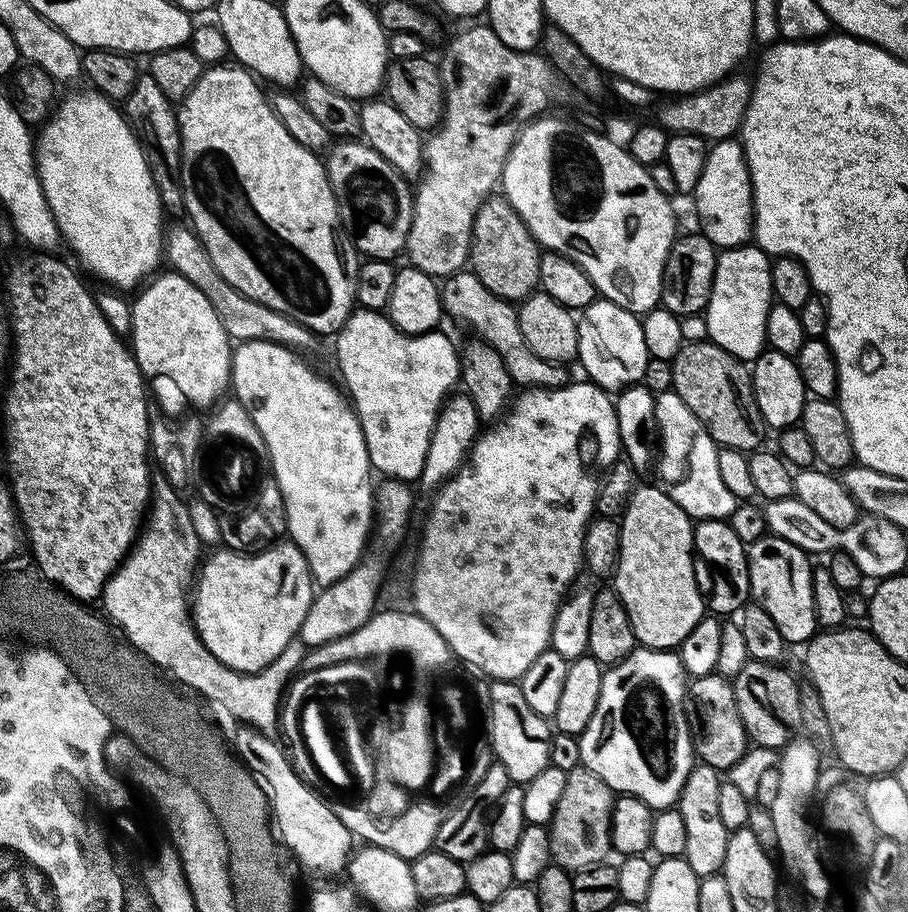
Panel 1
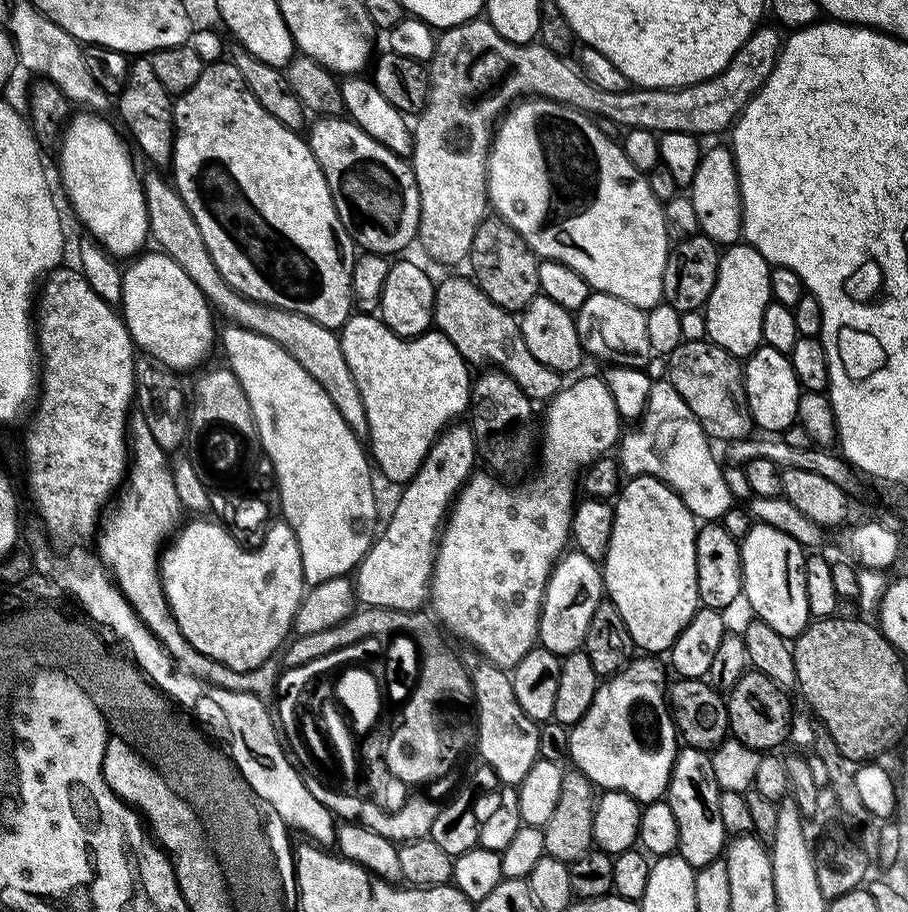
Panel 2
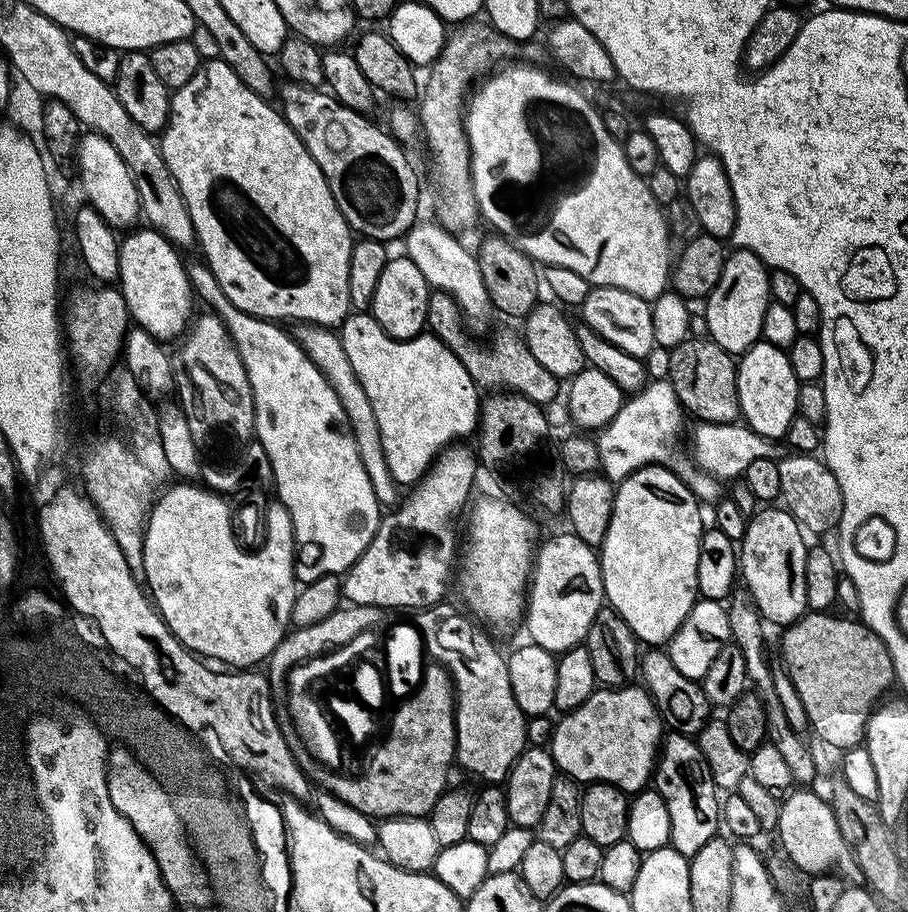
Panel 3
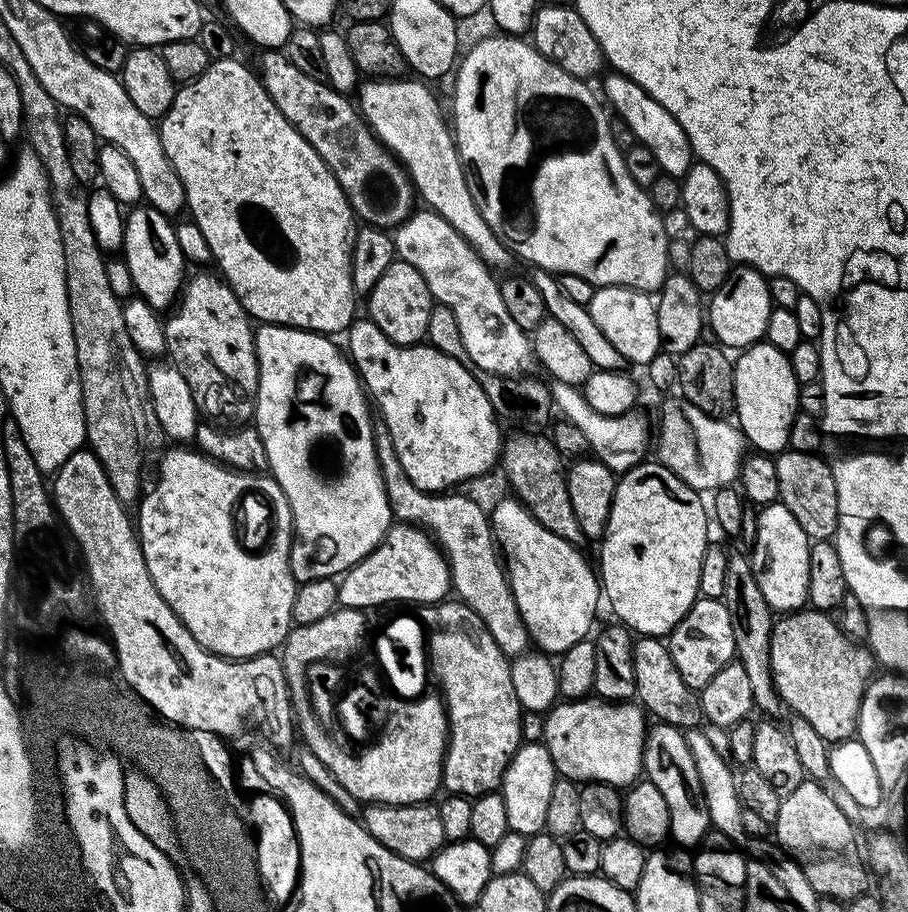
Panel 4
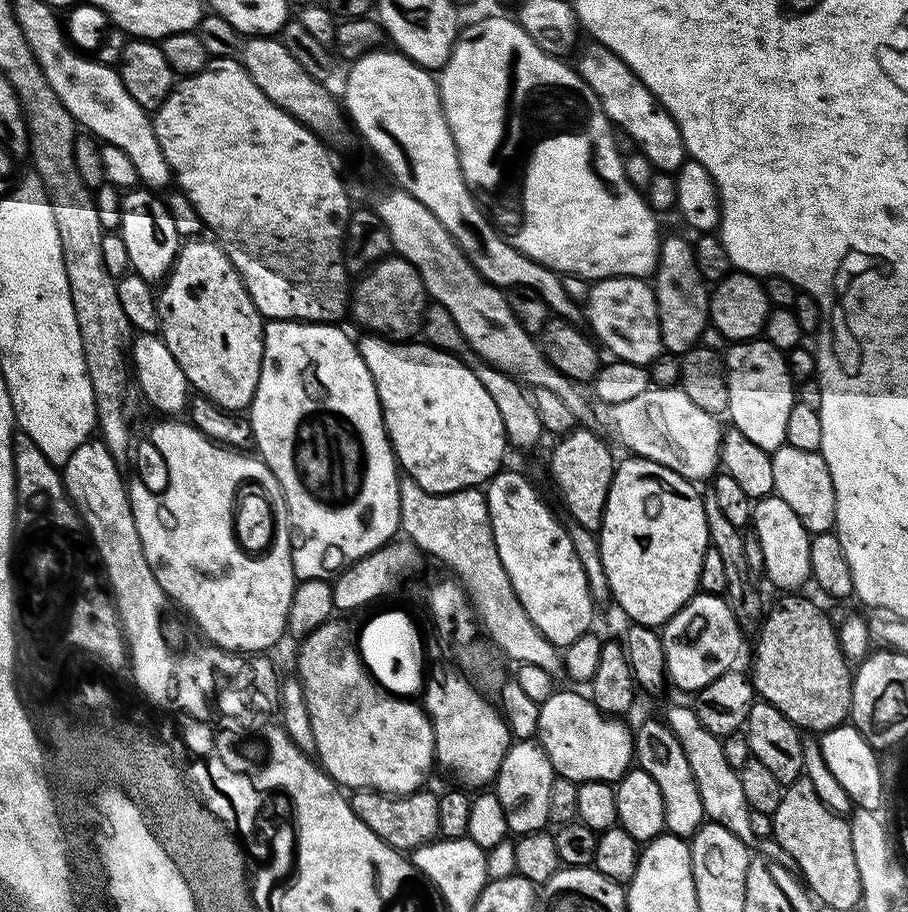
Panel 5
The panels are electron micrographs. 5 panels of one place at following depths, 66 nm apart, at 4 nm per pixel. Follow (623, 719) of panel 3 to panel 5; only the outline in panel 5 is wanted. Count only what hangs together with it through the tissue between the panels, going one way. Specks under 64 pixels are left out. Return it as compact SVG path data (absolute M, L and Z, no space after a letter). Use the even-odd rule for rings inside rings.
M553 691L550 698L546 698L539 705L540 719L538 742L546 750L553 770L557 776L564 776L567 780L583 782L586 780L607 780L615 782L628 771L634 760L634 736L619 719L606 716L600 712L587 695L579 696L576 692Z

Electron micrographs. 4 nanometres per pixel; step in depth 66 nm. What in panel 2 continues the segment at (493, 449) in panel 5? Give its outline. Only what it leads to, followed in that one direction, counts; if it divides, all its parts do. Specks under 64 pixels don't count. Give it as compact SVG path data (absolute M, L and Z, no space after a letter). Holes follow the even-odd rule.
M353 314L349 316L343 328L339 329L338 335L340 345L342 346L342 354L346 354L346 366L350 366L350 374L354 374L354 382L358 384L358 394L362 394L362 406L366 406L366 422L368 423L366 440L370 445L371 459L374 461L378 472L378 467L380 467L380 472L386 479L393 480L396 486L403 486L411 480L412 475L422 466L422 462L426 458L430 446L436 441L436 437L457 418L463 417L460 416L463 412L465 415L465 413L469 411L470 397L472 394L470 372L468 376L468 371L470 371L469 365L462 358L462 354L458 354L456 347L438 330L429 330L425 332L423 336L414 336L411 338L396 336L384 325L383 320L372 314Z

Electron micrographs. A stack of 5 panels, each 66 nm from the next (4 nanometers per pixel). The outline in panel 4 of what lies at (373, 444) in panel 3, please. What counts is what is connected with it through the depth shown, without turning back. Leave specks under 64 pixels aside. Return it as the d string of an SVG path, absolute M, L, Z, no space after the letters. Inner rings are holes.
M384 442L381 448L379 445L378 463L380 465L380 480L384 483L384 493L393 517L401 524L415 524L416 527L423 528L440 545L444 559L448 561L448 572L452 575L451 591L465 604L470 605L478 614L478 618L482 618L482 622L486 622L489 634L494 638L494 642L498 642L498 646L505 656L515 658L529 651L528 628L522 622L522 614L516 605L505 565L498 555L498 545L494 539L492 521L486 508L468 496L448 496L452 494L435 496L433 493L423 492L418 486L414 486L414 482L410 482L410 478L402 470L391 443Z

